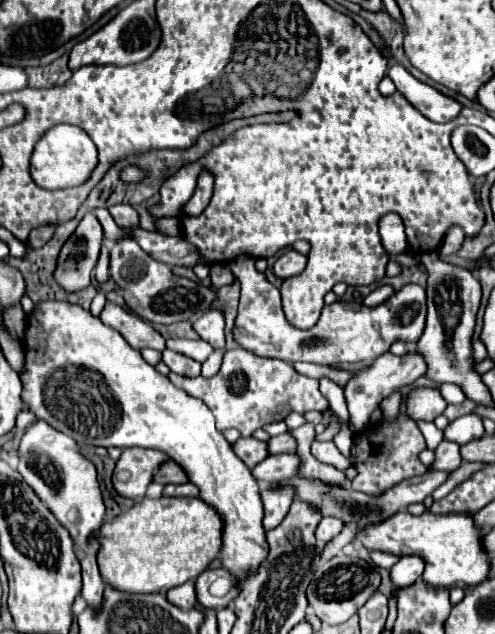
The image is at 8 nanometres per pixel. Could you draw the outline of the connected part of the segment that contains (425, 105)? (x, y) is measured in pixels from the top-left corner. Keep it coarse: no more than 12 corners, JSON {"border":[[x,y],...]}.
{"border":[[401,65],[387,75],[397,91],[435,123],[463,109],[457,99],[421,83]]}

